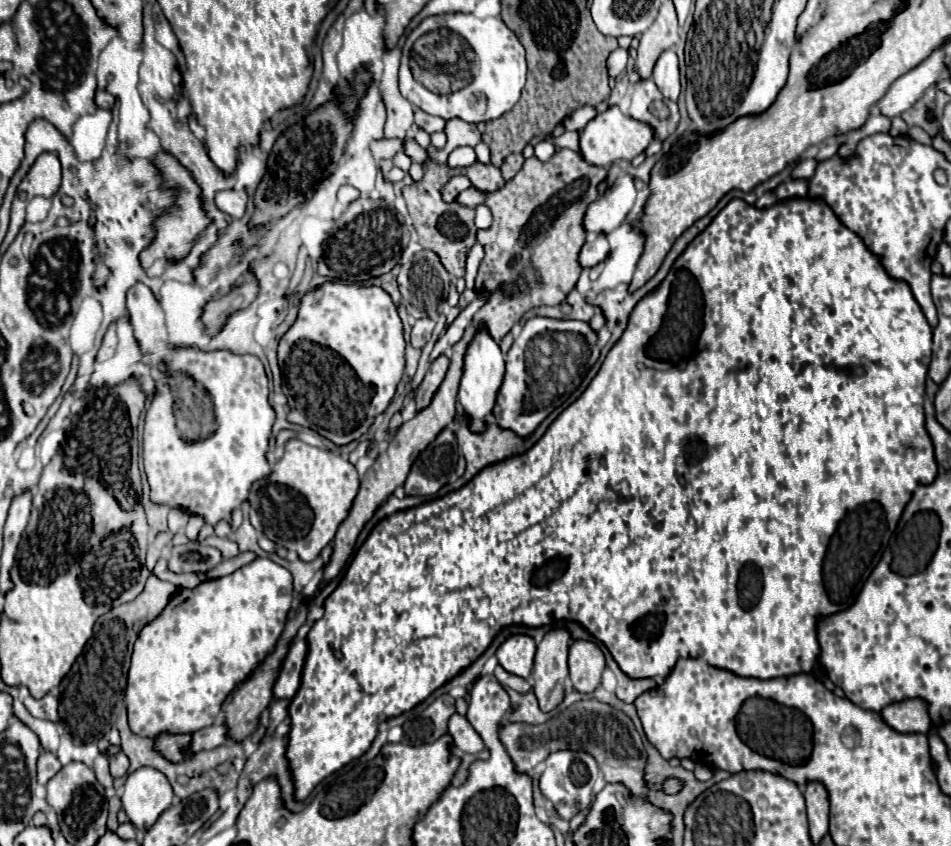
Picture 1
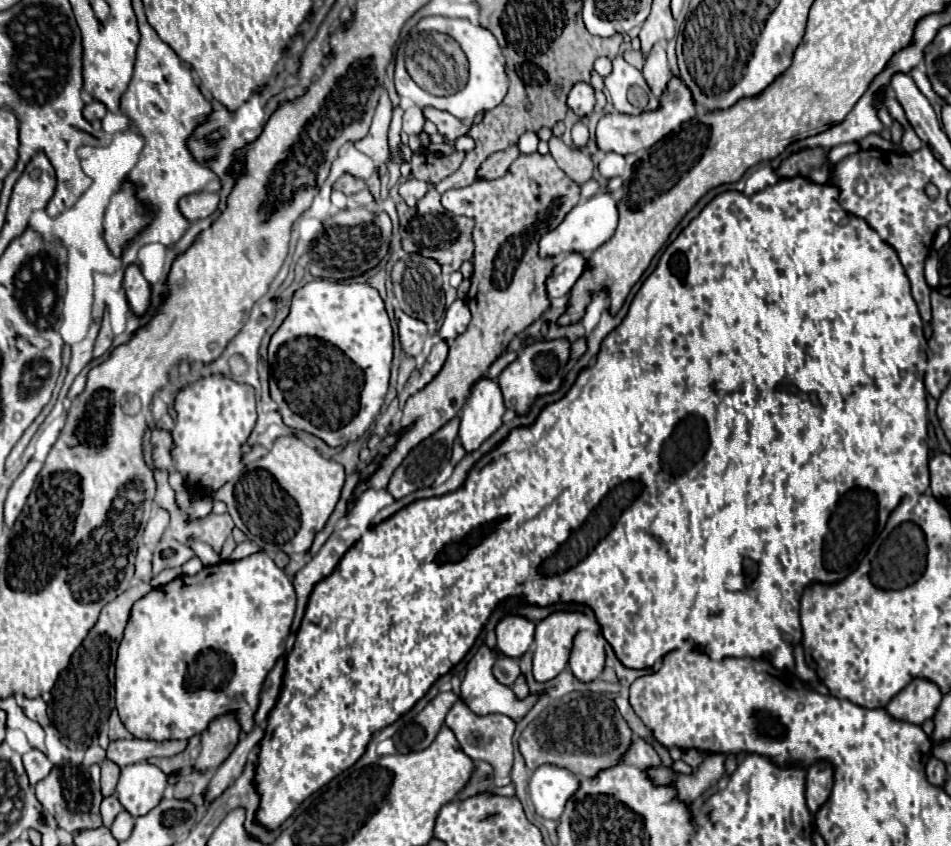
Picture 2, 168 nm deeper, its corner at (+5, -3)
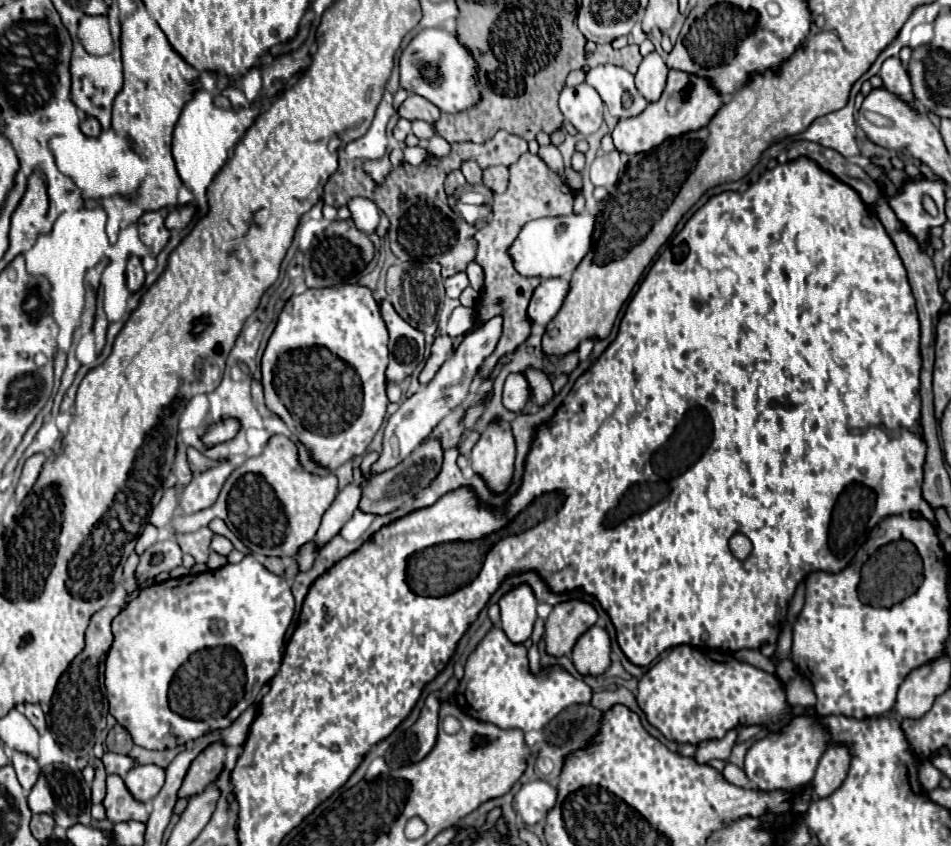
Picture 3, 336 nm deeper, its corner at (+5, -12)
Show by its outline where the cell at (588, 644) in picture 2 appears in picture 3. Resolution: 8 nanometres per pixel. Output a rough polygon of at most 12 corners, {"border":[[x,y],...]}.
{"border":[[593,625],[569,657],[581,675],[611,665],[609,633]]}

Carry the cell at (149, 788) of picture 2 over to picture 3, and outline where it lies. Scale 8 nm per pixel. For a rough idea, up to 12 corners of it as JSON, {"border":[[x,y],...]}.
{"border":[[135,765],[125,785],[139,801],[151,801],[163,787],[165,769]]}

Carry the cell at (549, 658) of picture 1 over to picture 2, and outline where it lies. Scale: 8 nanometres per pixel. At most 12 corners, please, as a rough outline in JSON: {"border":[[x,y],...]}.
{"border":[[555,612],[537,624],[533,678],[549,682],[567,668],[585,616]]}

